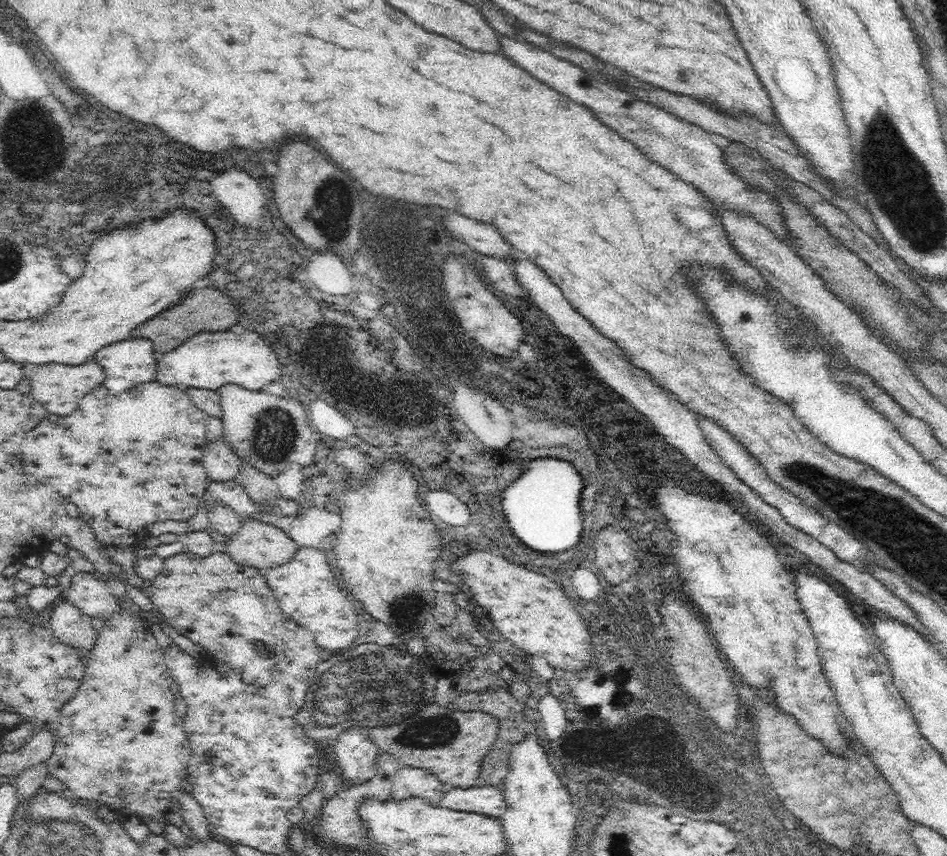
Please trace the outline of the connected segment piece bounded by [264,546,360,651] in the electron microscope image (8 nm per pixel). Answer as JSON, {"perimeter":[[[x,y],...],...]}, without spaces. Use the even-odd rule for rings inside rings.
{"perimeter":[[[328,546],[299,547],[286,564],[270,568],[264,577],[277,601],[277,608],[283,610],[294,625],[310,631],[319,647],[338,651],[348,649],[356,640],[360,616],[356,602],[334,581],[326,550]]]}

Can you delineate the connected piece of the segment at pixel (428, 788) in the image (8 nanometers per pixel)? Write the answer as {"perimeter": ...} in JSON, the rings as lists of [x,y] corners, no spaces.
{"perimeter":[[[401,766],[392,775],[391,796],[394,801],[420,798],[427,804],[438,806],[443,800],[442,782],[431,770]]]}

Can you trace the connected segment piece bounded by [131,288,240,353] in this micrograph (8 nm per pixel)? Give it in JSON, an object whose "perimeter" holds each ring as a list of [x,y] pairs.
{"perimeter":[[[204,288],[204,290],[192,290],[182,304],[154,316],[152,320],[146,320],[146,324],[140,324],[138,328],[134,328],[131,337],[134,338],[150,338],[153,343],[154,352],[170,352],[178,346],[184,344],[192,336],[199,334],[205,330],[226,330],[230,326],[234,326],[238,322],[240,310],[234,306],[234,302],[222,294],[216,288]]]}

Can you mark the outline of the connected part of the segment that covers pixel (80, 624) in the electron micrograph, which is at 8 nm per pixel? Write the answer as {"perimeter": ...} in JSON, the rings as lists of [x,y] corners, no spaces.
{"perimeter":[[[62,601],[50,614],[50,630],[68,646],[74,646],[83,655],[94,646],[98,630],[92,628],[91,617],[76,608],[71,602]]]}

